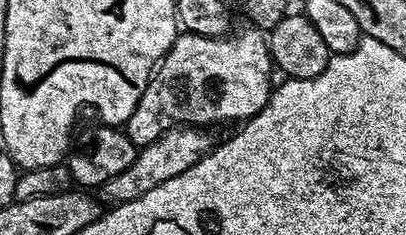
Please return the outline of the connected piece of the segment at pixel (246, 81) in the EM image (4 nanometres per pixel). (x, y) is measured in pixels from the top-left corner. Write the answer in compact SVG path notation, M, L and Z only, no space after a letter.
M236 28L225 37L202 37L186 31L176 36L169 51L152 73L151 82L145 87L133 115L129 115L127 120L125 132L135 146L153 143L162 133L176 127L212 127L223 125L226 121L247 123L267 106L268 99L273 95L271 52L267 49L266 36L260 30L246 28Z

